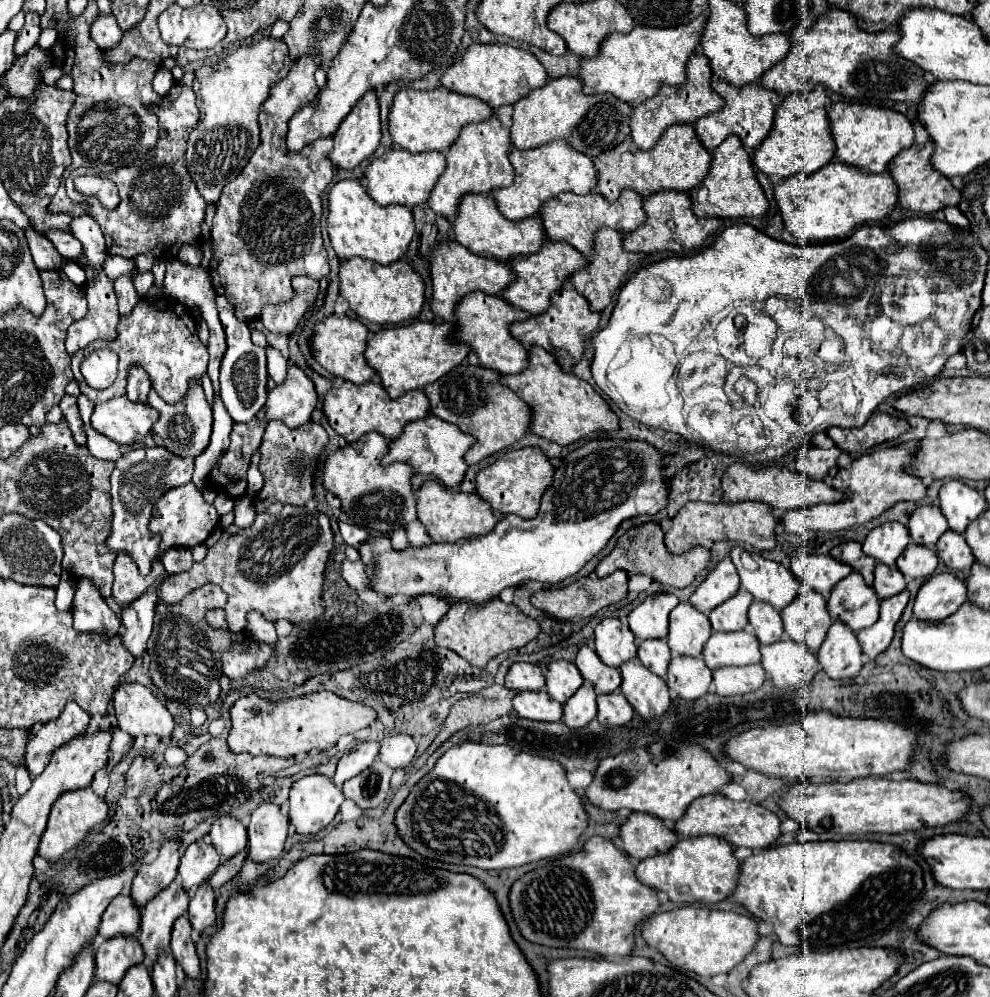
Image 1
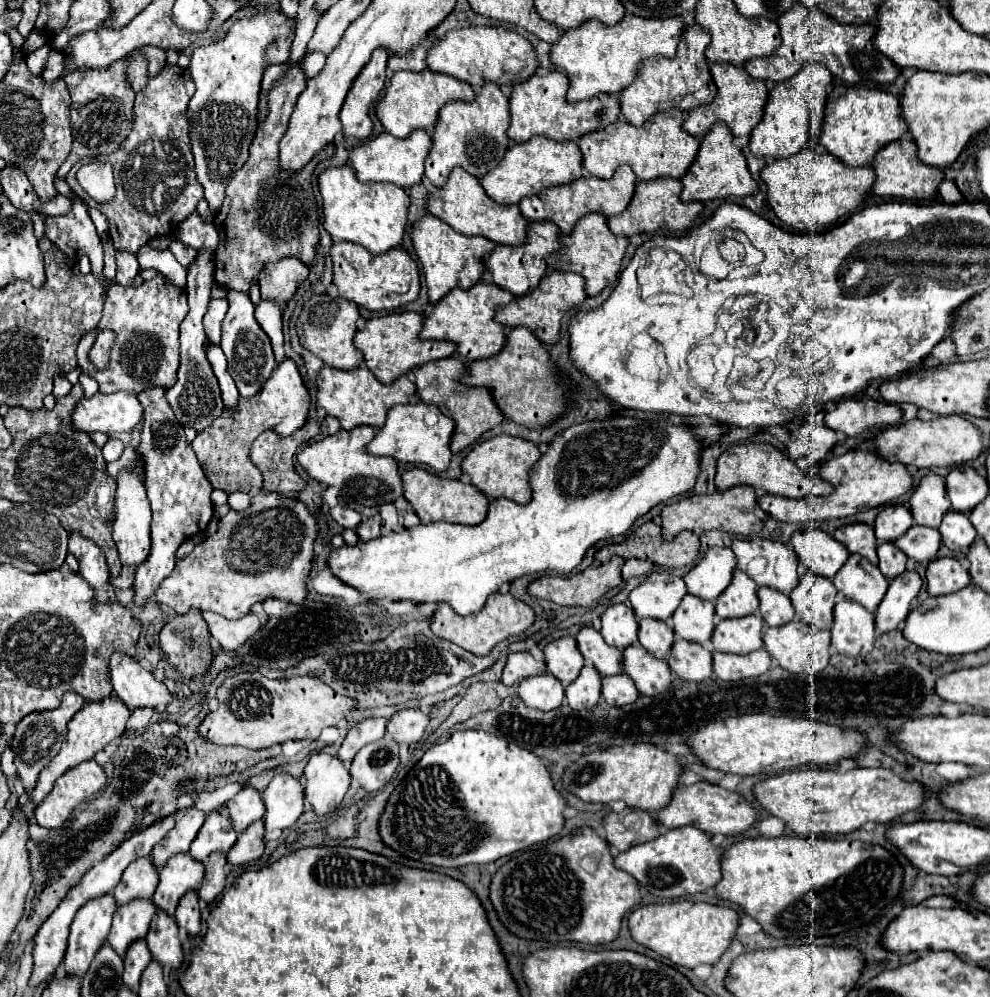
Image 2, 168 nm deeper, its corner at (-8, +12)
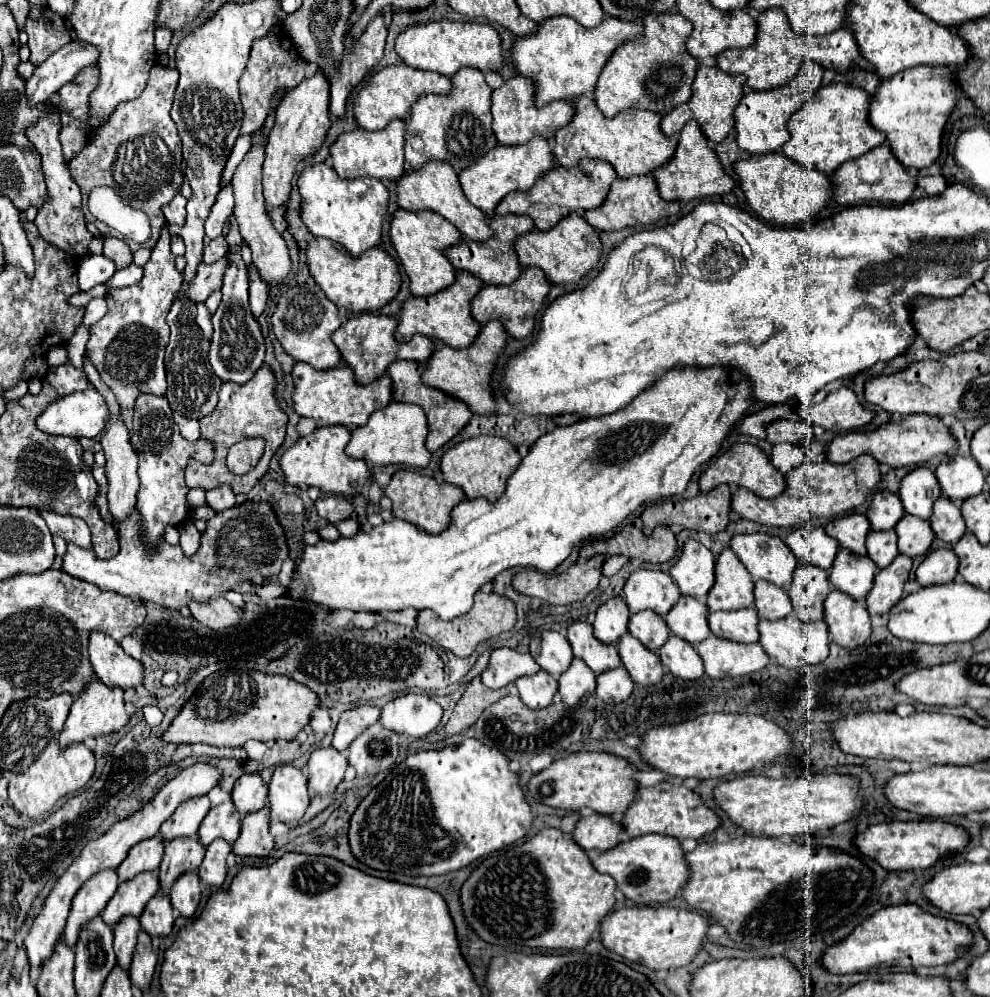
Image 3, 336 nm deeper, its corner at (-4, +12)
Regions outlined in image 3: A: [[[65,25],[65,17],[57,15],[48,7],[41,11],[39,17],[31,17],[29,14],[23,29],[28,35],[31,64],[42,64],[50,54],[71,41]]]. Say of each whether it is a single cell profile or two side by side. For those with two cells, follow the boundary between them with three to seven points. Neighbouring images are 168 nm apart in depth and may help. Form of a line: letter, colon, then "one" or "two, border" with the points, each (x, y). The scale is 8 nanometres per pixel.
A: one

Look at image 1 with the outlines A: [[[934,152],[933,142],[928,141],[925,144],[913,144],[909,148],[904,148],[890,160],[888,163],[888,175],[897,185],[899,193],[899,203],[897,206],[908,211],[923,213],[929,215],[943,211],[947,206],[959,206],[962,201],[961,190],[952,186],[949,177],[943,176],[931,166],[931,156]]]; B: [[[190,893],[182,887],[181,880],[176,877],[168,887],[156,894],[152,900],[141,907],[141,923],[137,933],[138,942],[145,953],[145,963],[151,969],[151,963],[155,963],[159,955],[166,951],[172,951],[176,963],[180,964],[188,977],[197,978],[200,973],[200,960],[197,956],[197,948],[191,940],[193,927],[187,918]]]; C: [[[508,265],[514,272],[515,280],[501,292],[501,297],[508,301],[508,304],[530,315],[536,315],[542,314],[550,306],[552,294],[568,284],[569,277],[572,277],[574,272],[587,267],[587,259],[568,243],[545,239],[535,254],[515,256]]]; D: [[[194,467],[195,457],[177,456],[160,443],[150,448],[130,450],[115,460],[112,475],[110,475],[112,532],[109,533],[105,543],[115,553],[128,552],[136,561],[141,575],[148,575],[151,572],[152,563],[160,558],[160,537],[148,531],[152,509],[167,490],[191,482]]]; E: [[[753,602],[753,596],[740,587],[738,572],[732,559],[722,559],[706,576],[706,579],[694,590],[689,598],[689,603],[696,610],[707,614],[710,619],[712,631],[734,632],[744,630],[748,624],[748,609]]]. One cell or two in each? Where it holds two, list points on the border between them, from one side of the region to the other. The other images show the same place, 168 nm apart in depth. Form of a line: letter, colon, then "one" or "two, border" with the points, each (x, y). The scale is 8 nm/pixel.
A: one
B: two, border (185, 914), (180, 915), (172, 924), (169, 950)
C: one
D: one
E: two, border (740, 588), (730, 597), (716, 605), (709, 612), (709, 615)

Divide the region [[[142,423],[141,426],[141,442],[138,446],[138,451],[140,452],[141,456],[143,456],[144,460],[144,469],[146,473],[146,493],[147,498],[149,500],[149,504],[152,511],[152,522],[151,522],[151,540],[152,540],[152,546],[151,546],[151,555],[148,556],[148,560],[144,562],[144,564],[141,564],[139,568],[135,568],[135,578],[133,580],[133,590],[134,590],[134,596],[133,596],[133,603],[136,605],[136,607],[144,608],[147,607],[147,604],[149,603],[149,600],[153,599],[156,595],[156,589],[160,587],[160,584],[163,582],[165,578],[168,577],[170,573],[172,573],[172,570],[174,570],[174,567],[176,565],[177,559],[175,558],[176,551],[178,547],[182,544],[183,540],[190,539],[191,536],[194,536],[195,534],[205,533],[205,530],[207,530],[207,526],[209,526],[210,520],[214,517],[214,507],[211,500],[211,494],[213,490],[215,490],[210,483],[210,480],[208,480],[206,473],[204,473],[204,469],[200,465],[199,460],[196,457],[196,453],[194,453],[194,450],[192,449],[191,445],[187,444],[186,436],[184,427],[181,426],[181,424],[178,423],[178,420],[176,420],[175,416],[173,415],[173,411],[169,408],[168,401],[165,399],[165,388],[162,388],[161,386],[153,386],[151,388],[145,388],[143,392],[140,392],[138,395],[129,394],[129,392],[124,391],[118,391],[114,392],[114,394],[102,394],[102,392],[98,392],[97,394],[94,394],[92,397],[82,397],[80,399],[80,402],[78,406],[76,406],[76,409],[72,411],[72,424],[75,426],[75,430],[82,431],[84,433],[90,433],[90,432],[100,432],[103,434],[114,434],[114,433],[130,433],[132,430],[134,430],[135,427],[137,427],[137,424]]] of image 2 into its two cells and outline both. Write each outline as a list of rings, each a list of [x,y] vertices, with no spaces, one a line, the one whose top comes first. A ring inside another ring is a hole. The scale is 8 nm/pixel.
[[[153,386],[145,388],[138,395],[144,408],[141,442],[138,451],[144,460],[146,473],[146,493],[152,511],[151,555],[148,560],[135,568],[133,580],[133,603],[136,607],[147,607],[156,595],[156,589],[168,577],[176,565],[178,547],[183,540],[195,534],[205,533],[214,517],[211,494],[215,490],[191,445],[187,444],[184,427],[178,423],[165,399],[165,388]]]
[[[118,391],[114,394],[98,392],[92,397],[82,397],[76,409],[72,411],[72,424],[75,430],[84,433],[100,432],[103,434],[130,433],[140,422],[143,423],[144,408],[137,395]]]

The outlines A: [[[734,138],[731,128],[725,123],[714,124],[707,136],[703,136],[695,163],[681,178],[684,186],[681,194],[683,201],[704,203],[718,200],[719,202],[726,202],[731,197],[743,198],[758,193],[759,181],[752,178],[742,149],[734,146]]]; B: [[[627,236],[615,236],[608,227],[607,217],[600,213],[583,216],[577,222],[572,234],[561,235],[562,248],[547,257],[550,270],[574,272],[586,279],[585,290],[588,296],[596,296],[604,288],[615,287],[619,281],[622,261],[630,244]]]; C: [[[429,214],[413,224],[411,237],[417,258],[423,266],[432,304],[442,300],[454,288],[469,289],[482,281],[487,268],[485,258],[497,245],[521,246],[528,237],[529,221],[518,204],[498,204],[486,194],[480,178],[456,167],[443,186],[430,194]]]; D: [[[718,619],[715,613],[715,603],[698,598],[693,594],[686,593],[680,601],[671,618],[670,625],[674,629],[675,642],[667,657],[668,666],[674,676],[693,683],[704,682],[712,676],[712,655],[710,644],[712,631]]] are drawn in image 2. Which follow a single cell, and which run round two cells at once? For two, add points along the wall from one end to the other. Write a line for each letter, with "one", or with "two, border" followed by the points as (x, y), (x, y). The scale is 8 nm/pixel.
A: one
B: one
C: two, border (429, 213), (443, 219), (463, 235), (482, 236), (490, 239), (496, 245)
D: two, border (676, 638), (691, 641), (705, 645)

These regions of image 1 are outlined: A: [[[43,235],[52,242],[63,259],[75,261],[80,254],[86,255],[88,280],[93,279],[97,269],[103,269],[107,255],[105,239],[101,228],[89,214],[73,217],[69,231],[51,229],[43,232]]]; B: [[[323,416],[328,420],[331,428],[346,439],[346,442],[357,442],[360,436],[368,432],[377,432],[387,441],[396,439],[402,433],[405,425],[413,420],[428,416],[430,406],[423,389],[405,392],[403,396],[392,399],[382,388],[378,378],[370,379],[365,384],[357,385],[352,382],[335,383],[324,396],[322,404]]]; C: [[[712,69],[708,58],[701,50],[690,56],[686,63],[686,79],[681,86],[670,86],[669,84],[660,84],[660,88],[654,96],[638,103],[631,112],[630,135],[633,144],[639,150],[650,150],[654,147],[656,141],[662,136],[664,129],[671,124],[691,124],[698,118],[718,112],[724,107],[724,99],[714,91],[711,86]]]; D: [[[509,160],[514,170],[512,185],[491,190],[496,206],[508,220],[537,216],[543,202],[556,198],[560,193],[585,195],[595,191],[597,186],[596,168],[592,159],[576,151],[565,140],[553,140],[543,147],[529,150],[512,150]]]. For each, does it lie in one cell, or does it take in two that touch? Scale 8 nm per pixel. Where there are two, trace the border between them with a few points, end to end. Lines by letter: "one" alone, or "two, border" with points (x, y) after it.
A: two, border (68, 232), (81, 244), (83, 253)
B: one
C: one
D: one

